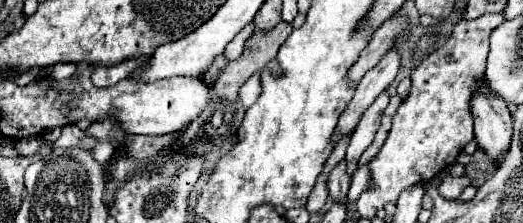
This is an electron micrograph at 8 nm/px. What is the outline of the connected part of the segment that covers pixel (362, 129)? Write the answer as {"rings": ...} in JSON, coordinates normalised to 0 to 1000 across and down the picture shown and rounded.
{"rings":[[[732,413],[702,493],[698,511],[690,520],[679,592],[675,592],[675,619],[663,655],[663,691],[660,691],[660,717],[663,717],[663,780],[675,798],[675,780],[683,771],[683,726],[690,709],[690,691],[702,673],[702,655],[713,637],[713,610],[717,592],[725,583],[725,547],[728,547],[728,511],[732,493],[740,484],[744,466],[744,430]]]}

